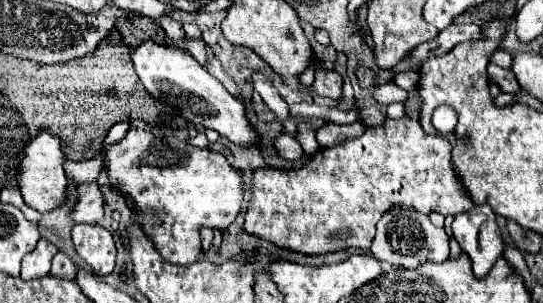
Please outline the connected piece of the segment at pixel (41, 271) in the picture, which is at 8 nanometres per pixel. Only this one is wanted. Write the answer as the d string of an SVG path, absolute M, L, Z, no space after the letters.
M40 239L36 249L22 259L22 277L34 279L50 275L50 261L58 251L60 249L54 243L50 243L48 239Z

